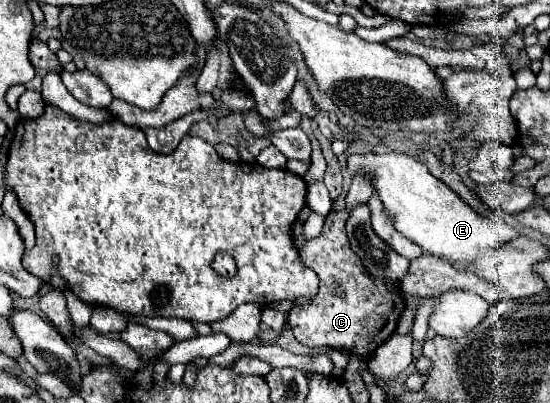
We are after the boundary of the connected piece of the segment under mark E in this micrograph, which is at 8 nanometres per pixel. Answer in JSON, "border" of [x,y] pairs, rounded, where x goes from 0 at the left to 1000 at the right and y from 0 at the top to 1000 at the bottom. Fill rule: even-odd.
{"border":[[[635,385],[631,424],[638,434],[653,429],[671,439],[678,474],[689,484],[696,524],[718,568],[791,638],[820,653],[853,653],[864,648],[875,623],[904,618],[911,603],[944,588],[944,573],[922,553],[871,538],[805,449],[787,439],[765,400],[755,400],[744,385]]]}

